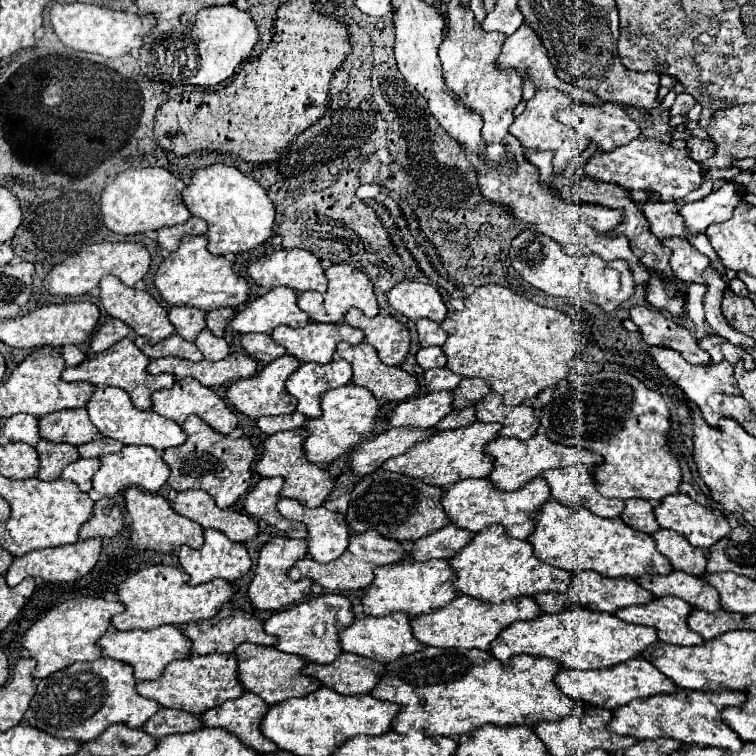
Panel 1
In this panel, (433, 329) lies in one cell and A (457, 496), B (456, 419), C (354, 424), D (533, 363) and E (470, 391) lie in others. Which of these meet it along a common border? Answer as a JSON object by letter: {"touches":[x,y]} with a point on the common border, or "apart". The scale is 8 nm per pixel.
{"A":"apart","B":"apart","C":"apart","D":{"touches":[446,333]},"E":"apart"}

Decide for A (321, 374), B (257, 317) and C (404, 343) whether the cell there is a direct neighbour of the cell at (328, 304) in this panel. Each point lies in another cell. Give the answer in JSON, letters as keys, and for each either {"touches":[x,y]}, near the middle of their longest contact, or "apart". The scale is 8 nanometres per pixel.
{"A":"apart","B":{"touches":[302,309]},"C":{"touches":[360,311]}}

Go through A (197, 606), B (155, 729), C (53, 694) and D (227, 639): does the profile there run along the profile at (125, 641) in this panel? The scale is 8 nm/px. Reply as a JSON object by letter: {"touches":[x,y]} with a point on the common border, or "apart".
{"A":{"touches":[146,629]},"B":"apart","C":{"touches":[123,662]},"D":{"touches":[189,638]}}

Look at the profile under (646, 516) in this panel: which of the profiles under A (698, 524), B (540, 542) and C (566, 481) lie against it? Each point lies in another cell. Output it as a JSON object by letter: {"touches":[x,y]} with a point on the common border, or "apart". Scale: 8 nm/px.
{"A":{"touches":[656,517]},"B":{"touches":[635,528]},"C":{"touches":[623,509]}}

